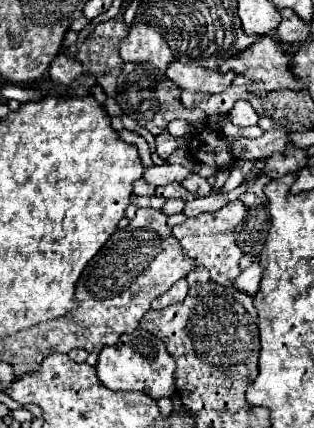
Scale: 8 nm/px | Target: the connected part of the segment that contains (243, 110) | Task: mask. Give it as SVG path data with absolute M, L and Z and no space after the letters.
M237 101L235 107L229 111L229 121L237 127L249 127L249 125L257 125L259 115L255 113L249 101Z

